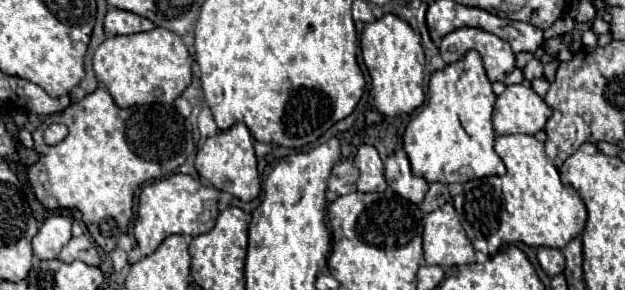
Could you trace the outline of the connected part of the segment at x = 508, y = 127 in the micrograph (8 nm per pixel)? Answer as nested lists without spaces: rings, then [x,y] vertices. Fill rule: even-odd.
[[[507,85],[507,89],[495,101],[493,127],[497,135],[535,135],[545,127],[549,117],[551,107],[529,85]]]

